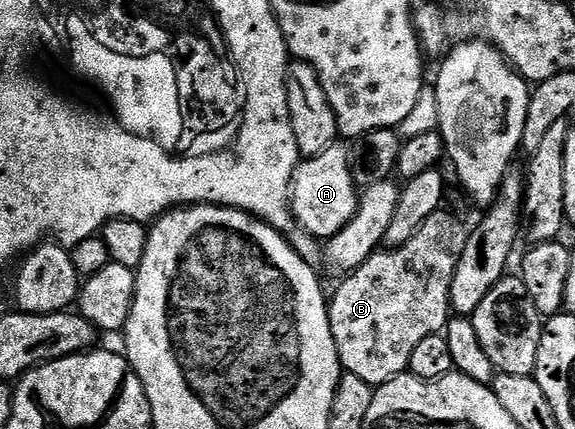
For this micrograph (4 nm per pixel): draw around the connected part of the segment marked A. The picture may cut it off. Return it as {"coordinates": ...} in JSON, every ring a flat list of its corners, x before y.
{"coordinates":[[337,143,326,147,322,155,306,157,296,167,292,177,292,216,305,233,317,239,329,239,342,231,354,218,361,194,348,162,349,146]]}

